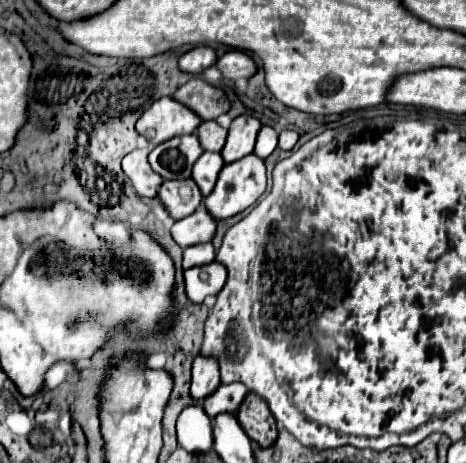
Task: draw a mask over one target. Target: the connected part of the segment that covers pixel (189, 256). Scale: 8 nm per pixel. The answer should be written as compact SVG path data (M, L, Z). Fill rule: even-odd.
M202 243L202 245L192 245L184 249L182 255L182 267L190 269L190 267L198 267L198 265L208 265L214 261L214 247L212 243Z

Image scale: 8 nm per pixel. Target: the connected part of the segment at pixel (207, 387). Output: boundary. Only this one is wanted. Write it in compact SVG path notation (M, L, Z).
M200 355L194 359L192 365L192 387L190 395L196 401L206 399L220 387L220 371L216 359L202 359Z

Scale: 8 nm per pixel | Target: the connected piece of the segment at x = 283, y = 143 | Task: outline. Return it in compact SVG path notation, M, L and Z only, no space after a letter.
M284 129L284 131L280 133L280 139L278 139L278 147L280 147L280 149L284 149L284 151L288 151L288 149L292 149L292 147L296 145L298 137L300 137L300 135L298 135L296 131Z

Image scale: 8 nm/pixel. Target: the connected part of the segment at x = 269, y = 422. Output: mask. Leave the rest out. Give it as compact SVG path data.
M248 393L244 403L240 405L238 411L238 421L242 425L242 429L246 431L246 435L254 441L258 447L272 447L276 443L278 437L278 427L276 427L276 419L272 417L272 413L268 411L268 405L258 397Z

